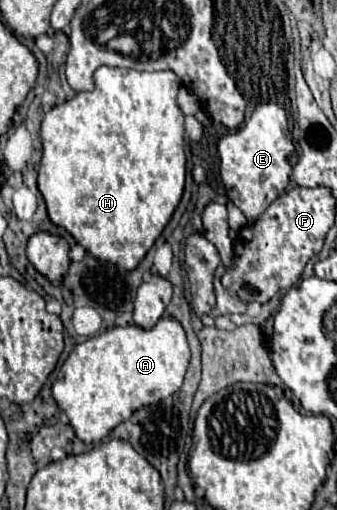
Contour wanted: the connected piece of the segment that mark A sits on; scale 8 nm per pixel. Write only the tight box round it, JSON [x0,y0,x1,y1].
[52,316,190,444]

